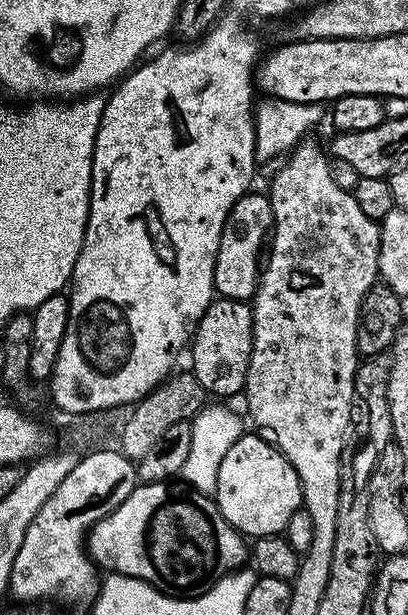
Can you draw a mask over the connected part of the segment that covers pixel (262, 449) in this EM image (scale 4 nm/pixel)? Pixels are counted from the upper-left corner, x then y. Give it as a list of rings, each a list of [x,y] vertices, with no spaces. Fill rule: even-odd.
[[[243,433],[220,464],[216,501],[224,520],[243,536],[282,534],[302,506],[302,485],[285,456],[257,433]]]

